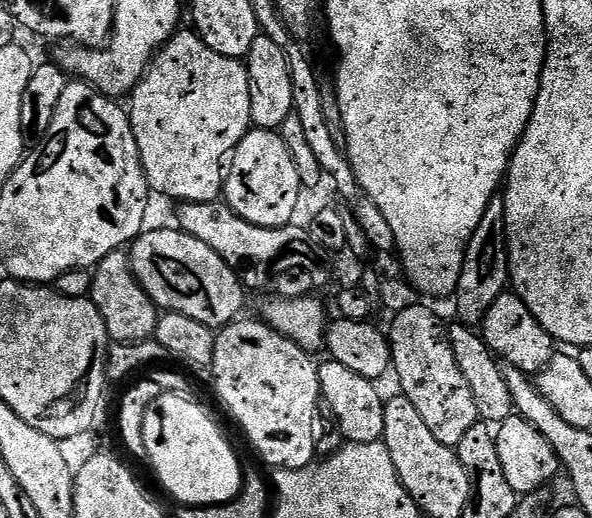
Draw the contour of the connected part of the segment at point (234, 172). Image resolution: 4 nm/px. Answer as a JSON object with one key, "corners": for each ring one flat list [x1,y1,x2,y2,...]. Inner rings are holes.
{"corners":[[254,127,239,142,227,164,227,175,223,185,223,200,247,222,255,226,283,228,289,226,291,214,294,213,295,202,301,190,299,170,295,170,295,162,291,158,291,150,287,150,287,142,283,142,280,131]]}

